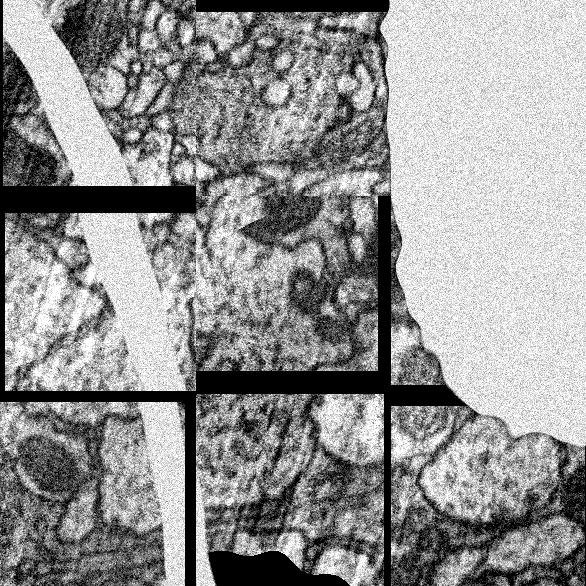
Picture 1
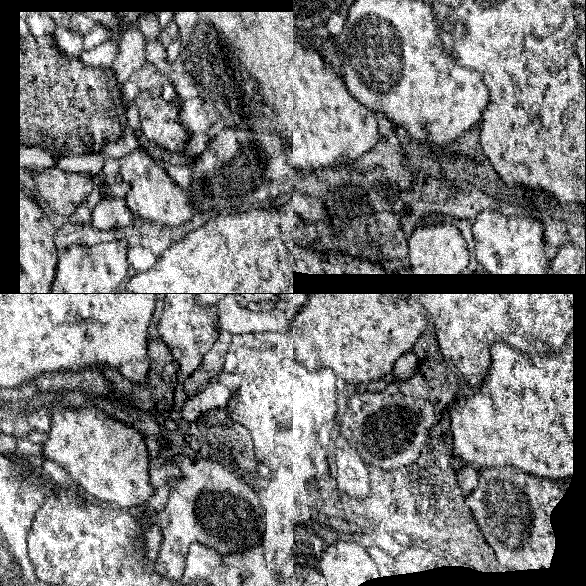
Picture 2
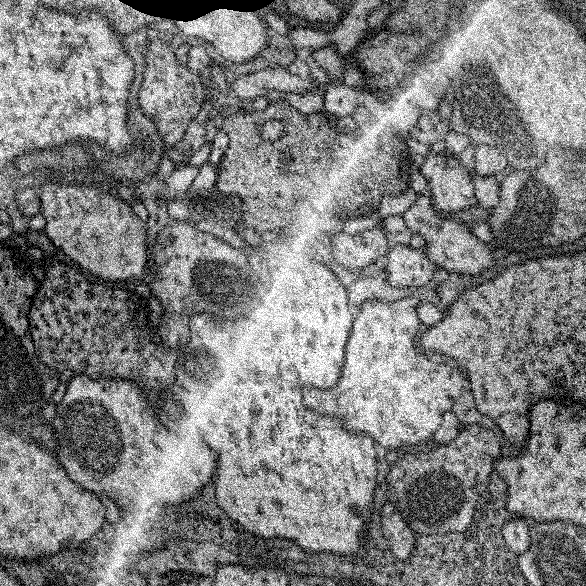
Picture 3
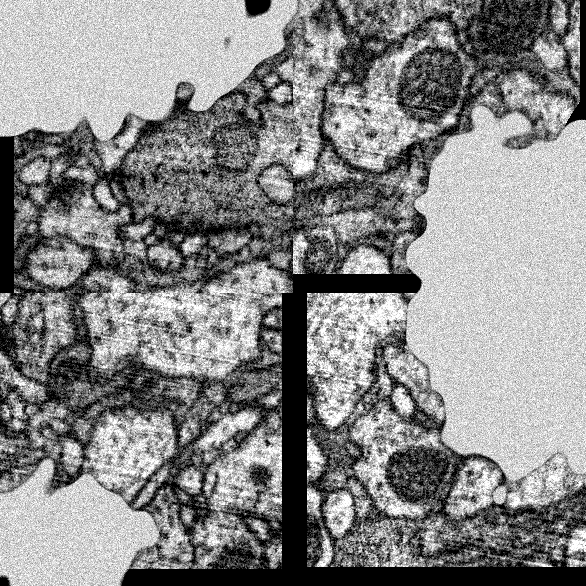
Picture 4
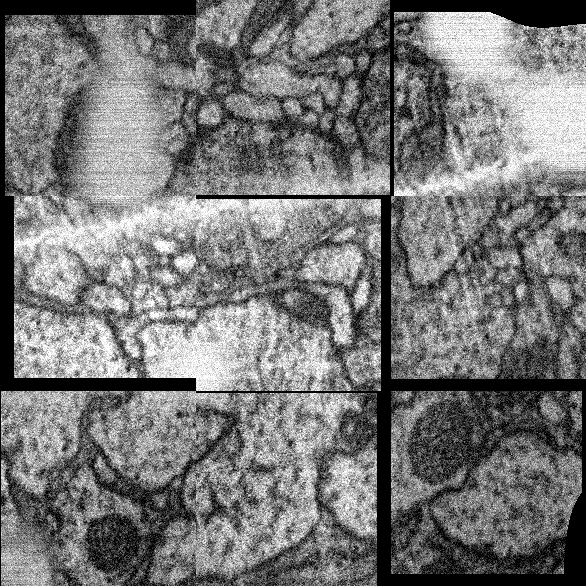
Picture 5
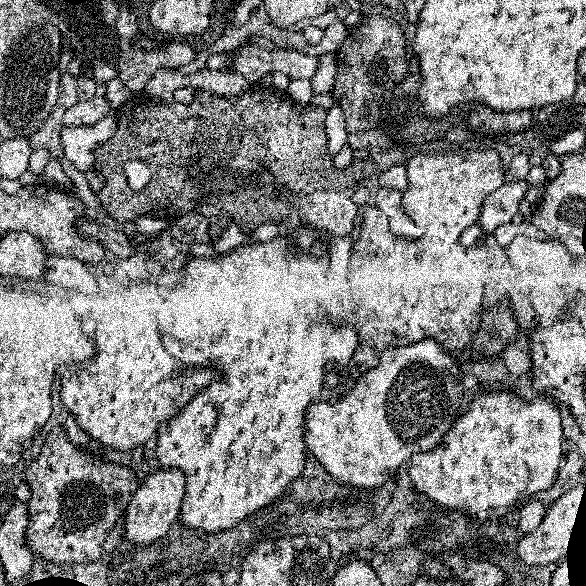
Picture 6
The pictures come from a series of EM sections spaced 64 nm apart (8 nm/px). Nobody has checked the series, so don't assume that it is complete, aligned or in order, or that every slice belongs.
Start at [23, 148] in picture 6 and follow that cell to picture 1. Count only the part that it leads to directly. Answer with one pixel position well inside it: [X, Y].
[106, 86]

